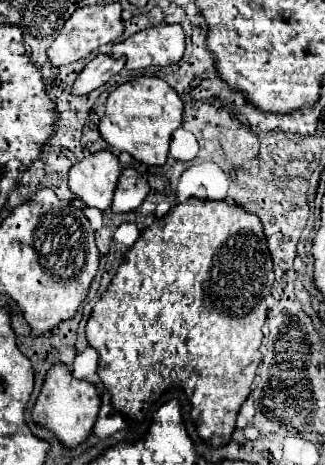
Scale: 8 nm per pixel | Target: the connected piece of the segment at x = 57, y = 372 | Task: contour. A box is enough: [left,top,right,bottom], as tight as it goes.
[31,363,101,447]

